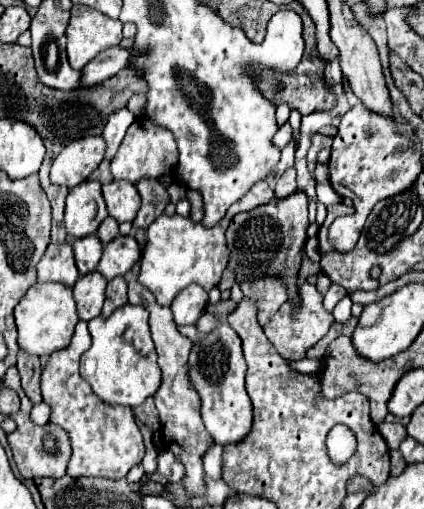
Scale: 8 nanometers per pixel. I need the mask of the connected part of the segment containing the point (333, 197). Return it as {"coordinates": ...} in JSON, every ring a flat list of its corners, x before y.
{"coordinates":[[318,183,316,185,316,194,318,201,324,204,326,207,343,202,343,198,333,190,329,183]]}

